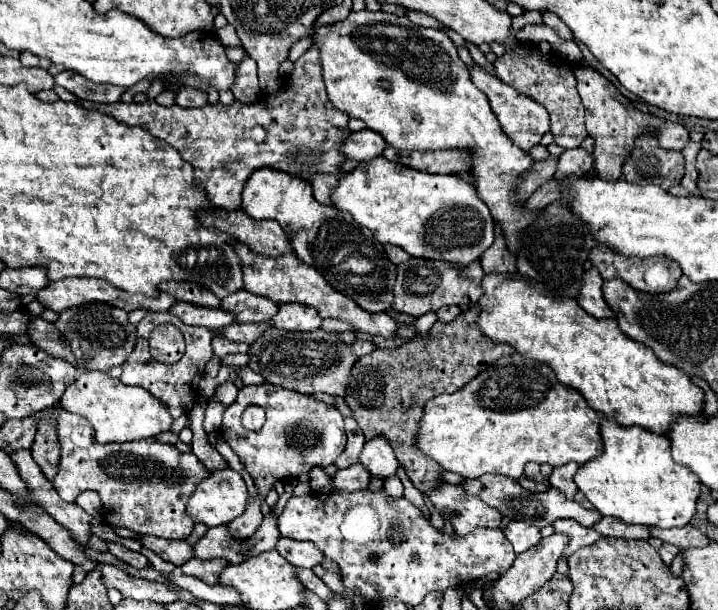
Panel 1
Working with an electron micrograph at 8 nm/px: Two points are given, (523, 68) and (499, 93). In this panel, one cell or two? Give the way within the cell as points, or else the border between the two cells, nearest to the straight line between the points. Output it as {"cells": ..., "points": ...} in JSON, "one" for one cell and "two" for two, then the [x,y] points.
{"cells":"two","points":[[497,75],[503,83],[510,85],[519,93],[540,103],[549,112],[550,132]]}

